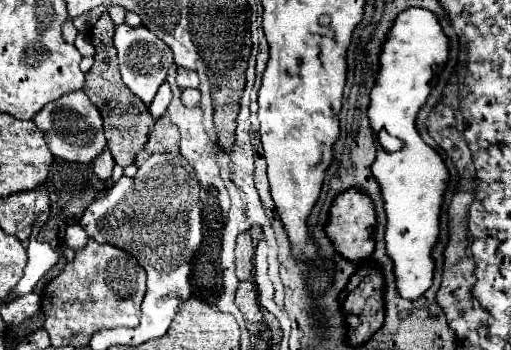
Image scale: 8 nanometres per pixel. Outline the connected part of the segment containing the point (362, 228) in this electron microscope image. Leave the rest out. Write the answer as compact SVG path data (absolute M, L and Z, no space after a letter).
M348 188L342 194L338 194L338 198L332 204L330 210L330 222L326 226L326 232L330 236L330 240L334 242L336 250L352 260L352 262L360 262L370 258L370 254L374 252L376 240L374 240L374 228L376 228L376 208L374 208L374 200L360 188Z

